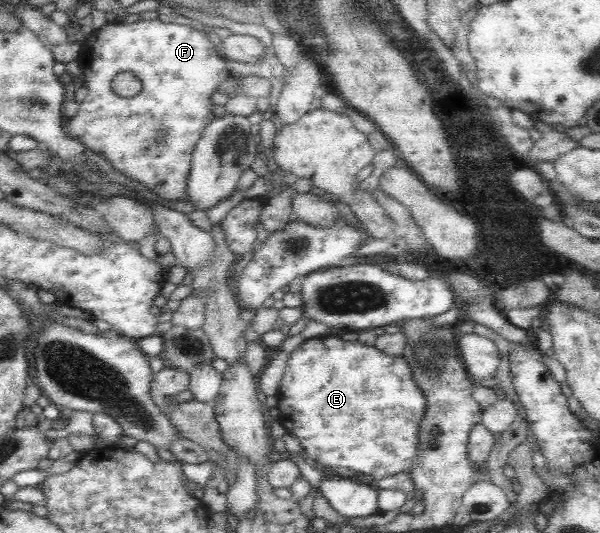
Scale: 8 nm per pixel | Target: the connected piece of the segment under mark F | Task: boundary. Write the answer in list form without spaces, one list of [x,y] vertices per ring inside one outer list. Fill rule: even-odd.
[[[161,19],[143,20],[132,23],[120,23],[120,22],[108,22],[101,29],[92,32],[85,44],[81,47],[77,62],[80,64],[81,72],[83,74],[83,82],[86,88],[88,88],[88,94],[85,96],[82,102],[80,102],[80,108],[76,116],[72,117],[70,122],[66,126],[67,134],[80,141],[85,148],[102,156],[106,162],[110,162],[110,166],[114,170],[118,170],[120,174],[124,174],[136,182],[142,184],[144,190],[155,194],[162,200],[186,200],[187,198],[187,182],[191,171],[192,154],[196,142],[204,132],[204,128],[208,126],[208,122],[212,120],[212,101],[210,101],[210,94],[216,92],[216,88],[219,84],[222,84],[226,79],[231,76],[231,72],[226,67],[226,59],[219,53],[218,46],[210,42],[204,33],[207,31],[200,31],[192,28],[190,25],[178,24],[174,22],[164,22]],[[121,72],[132,72],[136,75],[136,78],[140,80],[141,89],[136,96],[132,98],[122,98],[118,96],[113,90],[110,84],[116,74]]]

